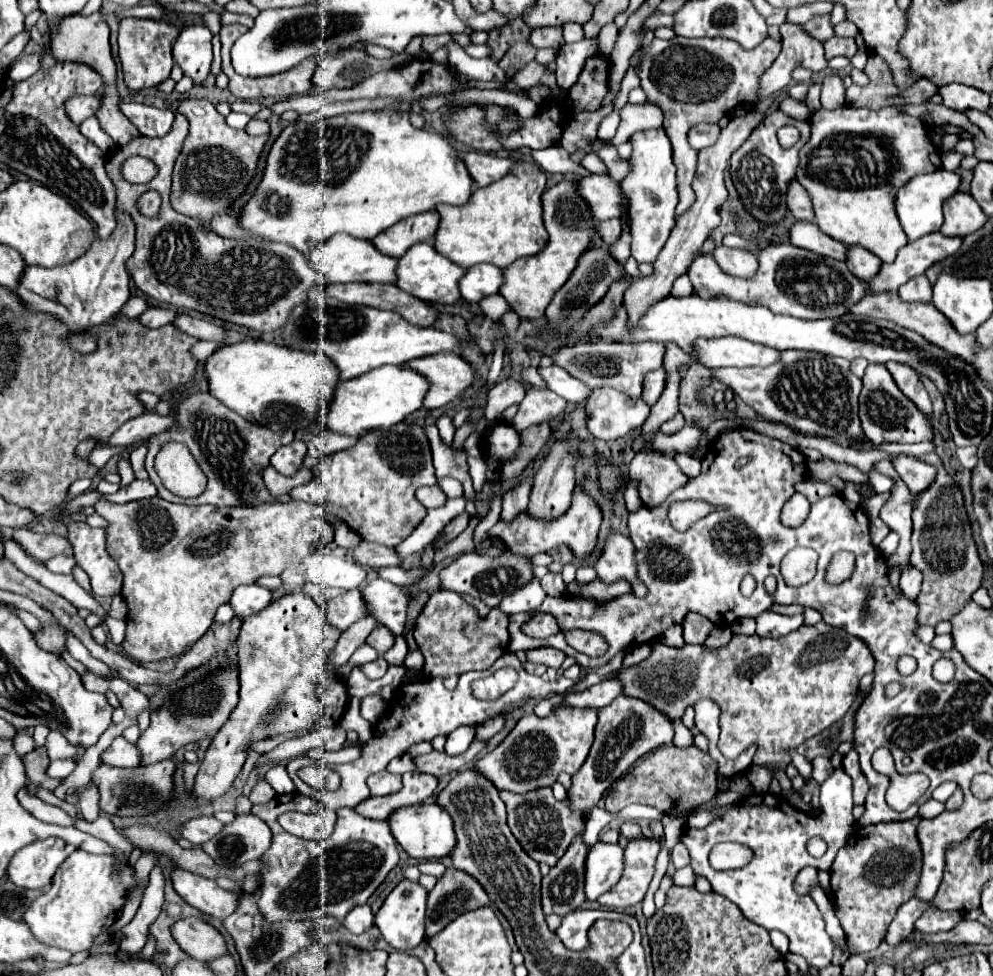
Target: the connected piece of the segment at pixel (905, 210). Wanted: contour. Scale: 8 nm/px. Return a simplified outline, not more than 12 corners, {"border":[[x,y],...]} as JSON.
{"border":[[947,169],[899,189],[899,221],[915,241],[939,231],[943,203],[961,185]]}

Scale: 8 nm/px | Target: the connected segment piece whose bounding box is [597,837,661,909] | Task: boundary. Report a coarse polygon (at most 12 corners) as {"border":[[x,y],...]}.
{"border":[[631,841],[621,881],[597,901],[627,909],[643,901],[661,843]]}

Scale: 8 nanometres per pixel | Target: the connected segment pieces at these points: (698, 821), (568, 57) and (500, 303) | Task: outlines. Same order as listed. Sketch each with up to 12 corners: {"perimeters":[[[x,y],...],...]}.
{"perimeters":[[[695,811],[687,817],[689,829],[701,829],[709,825],[713,815],[707,811]],[[599,39],[563,45],[557,85],[569,91],[585,61],[599,53]],[[501,295],[483,297],[483,313],[493,321],[511,311]]]}

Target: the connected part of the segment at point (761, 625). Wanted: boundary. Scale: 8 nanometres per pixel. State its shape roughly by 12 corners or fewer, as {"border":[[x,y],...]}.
{"border":[[773,611],[757,617],[757,635],[783,637],[803,625],[803,615]]}

